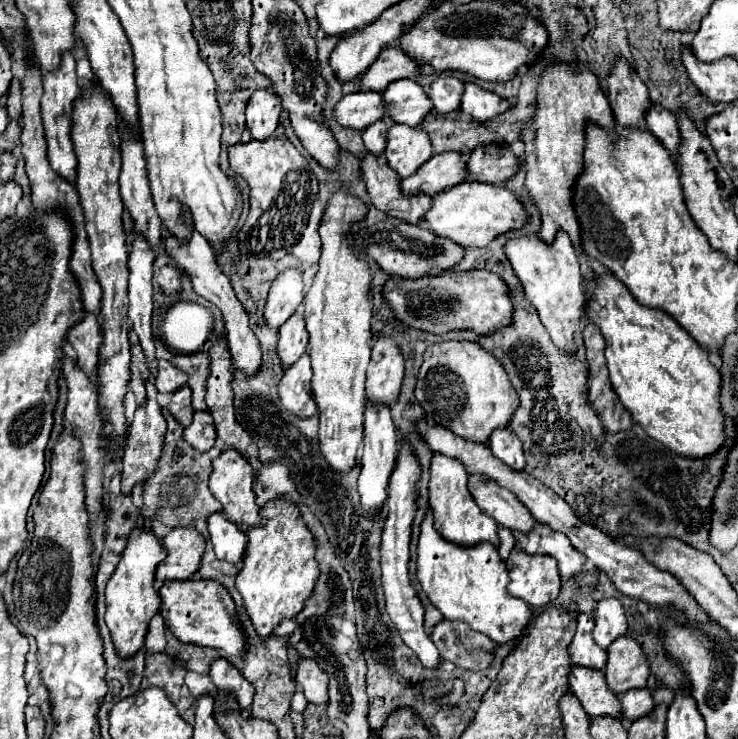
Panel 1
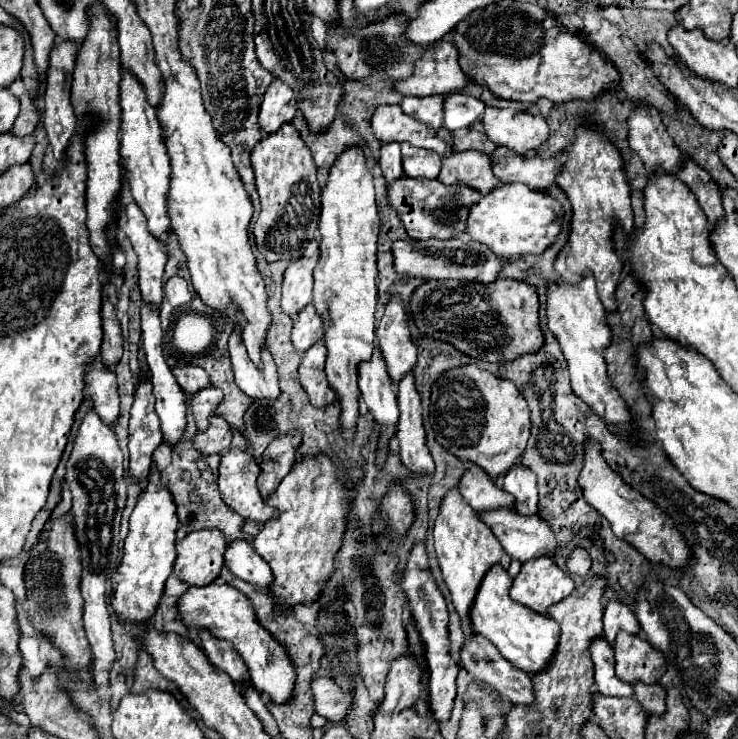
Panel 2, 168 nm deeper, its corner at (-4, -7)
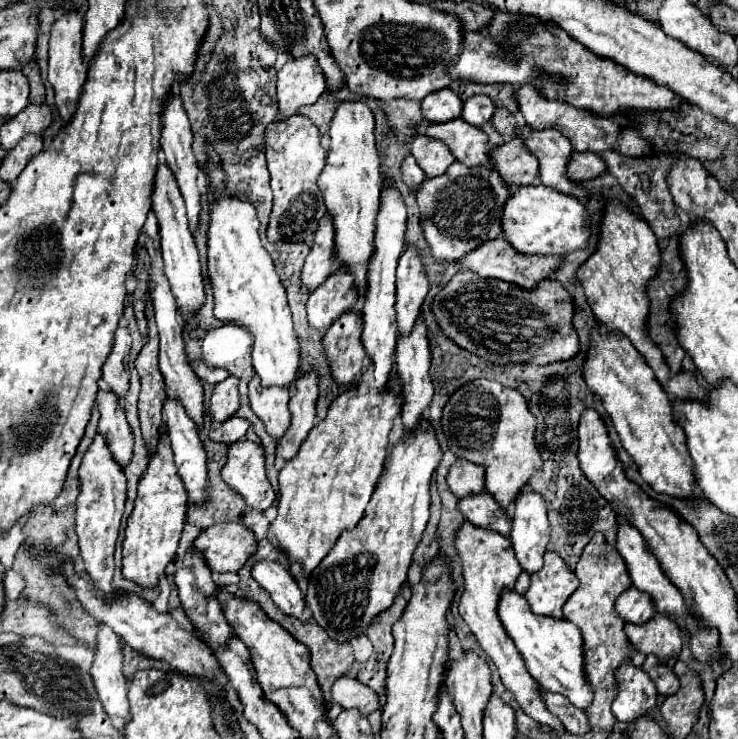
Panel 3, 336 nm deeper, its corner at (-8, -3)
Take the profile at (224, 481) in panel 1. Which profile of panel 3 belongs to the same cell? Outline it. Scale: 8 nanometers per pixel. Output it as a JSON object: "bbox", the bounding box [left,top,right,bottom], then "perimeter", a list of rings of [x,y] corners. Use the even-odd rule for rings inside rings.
{"bbox":[221,441,275,511],"perimeter":[[[251,441],[233,443],[221,475],[223,481],[237,491],[249,507],[265,511],[273,505],[275,491],[265,477],[265,457],[261,445]]]}

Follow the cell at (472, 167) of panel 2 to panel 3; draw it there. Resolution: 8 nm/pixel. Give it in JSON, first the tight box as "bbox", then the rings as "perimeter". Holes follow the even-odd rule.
{"bbox":[491,137,539,189],"perimeter":[[[517,137],[491,149],[491,169],[499,171],[509,189],[515,185],[537,183],[539,177],[539,161]]]}

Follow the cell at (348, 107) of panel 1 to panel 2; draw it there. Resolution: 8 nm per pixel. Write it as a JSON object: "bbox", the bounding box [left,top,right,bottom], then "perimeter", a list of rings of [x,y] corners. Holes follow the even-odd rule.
{"bbox":[371,105,453,157],"perimeter":[[[399,105],[377,107],[371,125],[373,125],[377,139],[381,139],[383,143],[407,141],[415,147],[435,151],[441,157],[447,157],[453,153],[451,131],[447,131],[445,127],[433,129],[425,123],[419,123],[417,119],[411,119],[409,115],[405,115]]]}

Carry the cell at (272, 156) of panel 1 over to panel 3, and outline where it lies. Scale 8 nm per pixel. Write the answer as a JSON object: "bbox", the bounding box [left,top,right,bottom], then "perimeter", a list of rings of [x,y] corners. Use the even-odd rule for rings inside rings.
{"bbox":[265,115,327,243],"perimeter":[[[293,115],[285,121],[277,121],[267,127],[265,153],[273,189],[273,211],[267,225],[267,239],[271,243],[309,241],[315,235],[319,221],[327,213],[317,189],[317,177],[325,167],[321,135],[311,123],[311,119],[303,115]]]}

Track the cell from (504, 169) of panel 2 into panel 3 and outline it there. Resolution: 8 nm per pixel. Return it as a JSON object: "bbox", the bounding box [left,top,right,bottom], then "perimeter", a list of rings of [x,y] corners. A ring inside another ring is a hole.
{"bbox":[567,151,605,183],"perimeter":[[[583,151],[571,153],[571,159],[567,161],[567,177],[571,179],[571,183],[575,181],[583,181],[583,179],[593,179],[597,175],[601,175],[605,171],[605,163],[599,155]]]}

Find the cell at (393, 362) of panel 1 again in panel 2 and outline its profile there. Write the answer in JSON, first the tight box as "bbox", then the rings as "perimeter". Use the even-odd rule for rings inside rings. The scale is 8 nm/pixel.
{"bbox":[375,297,417,383],"perimeter":[[[391,297],[387,303],[385,315],[381,317],[375,335],[379,339],[389,375],[393,383],[399,383],[399,379],[403,379],[403,375],[417,363],[417,347],[407,325],[403,301],[399,297]]]}

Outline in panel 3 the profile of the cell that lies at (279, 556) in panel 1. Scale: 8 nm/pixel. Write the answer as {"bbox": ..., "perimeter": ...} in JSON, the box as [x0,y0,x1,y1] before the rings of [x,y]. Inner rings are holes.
{"bbox":[271,369,401,575],"perimeter":[[[371,369],[355,383],[351,389],[341,393],[329,407],[327,417],[315,425],[309,437],[303,441],[295,459],[285,463],[279,471],[279,503],[277,503],[277,517],[271,523],[271,533],[277,537],[281,553],[287,557],[289,565],[301,565],[303,571],[309,575],[319,561],[331,551],[335,541],[343,531],[351,531],[371,499],[375,481],[383,469],[385,453],[387,453],[387,437],[395,423],[395,417],[401,411],[401,401],[395,397],[395,389],[399,389],[399,381],[391,381],[391,389],[387,393],[377,393],[375,385],[371,383],[373,375]]]}

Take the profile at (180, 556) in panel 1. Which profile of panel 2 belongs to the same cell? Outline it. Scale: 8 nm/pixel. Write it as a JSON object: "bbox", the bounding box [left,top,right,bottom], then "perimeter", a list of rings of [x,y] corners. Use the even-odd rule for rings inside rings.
{"bbox":[175,531,227,585],"perimeter":[[[193,531],[185,539],[177,541],[175,575],[189,585],[209,585],[219,577],[225,565],[225,551],[227,541],[221,531]]]}

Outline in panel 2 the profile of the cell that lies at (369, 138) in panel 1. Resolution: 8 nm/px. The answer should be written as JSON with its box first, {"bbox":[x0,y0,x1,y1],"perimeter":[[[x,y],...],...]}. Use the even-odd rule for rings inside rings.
{"bbox":[381,143,481,241],"perimeter":[[[385,143],[381,145],[381,169],[383,175],[387,179],[389,185],[389,203],[397,209],[401,223],[405,225],[407,233],[411,239],[419,239],[419,241],[427,241],[427,239],[453,239],[461,233],[465,233],[467,229],[467,215],[469,209],[479,203],[481,193],[475,191],[469,185],[461,185],[461,183],[453,183],[453,185],[443,185],[441,181],[429,181],[429,197],[427,199],[419,199],[417,195],[417,187],[421,185],[419,179],[407,179],[405,171],[401,167],[401,147],[399,143]]]}

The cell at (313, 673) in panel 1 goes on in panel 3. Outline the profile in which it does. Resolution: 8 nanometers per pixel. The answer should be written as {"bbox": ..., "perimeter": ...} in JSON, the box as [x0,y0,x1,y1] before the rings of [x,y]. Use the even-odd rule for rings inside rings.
{"bbox":[331,677,379,715],"perimeter":[[[339,677],[331,687],[331,703],[343,709],[359,709],[361,715],[369,715],[379,707],[377,693],[353,677]]]}

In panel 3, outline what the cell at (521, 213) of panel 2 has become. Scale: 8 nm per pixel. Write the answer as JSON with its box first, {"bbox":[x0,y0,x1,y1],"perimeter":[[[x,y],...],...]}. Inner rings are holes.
{"bbox":[501,185,589,255],"perimeter":[[[521,185],[511,191],[503,205],[501,227],[507,243],[519,253],[527,255],[567,255],[575,249],[583,249],[589,239],[589,213],[579,199],[565,195],[547,185]]]}

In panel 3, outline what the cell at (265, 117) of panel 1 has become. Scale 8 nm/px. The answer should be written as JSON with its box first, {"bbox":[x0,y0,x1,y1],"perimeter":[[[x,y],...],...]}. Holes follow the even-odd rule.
{"bbox":[277,55,325,119],"perimeter":[[[313,55],[291,59],[277,73],[277,109],[279,119],[287,119],[299,107],[311,105],[325,91],[325,77]]]}

